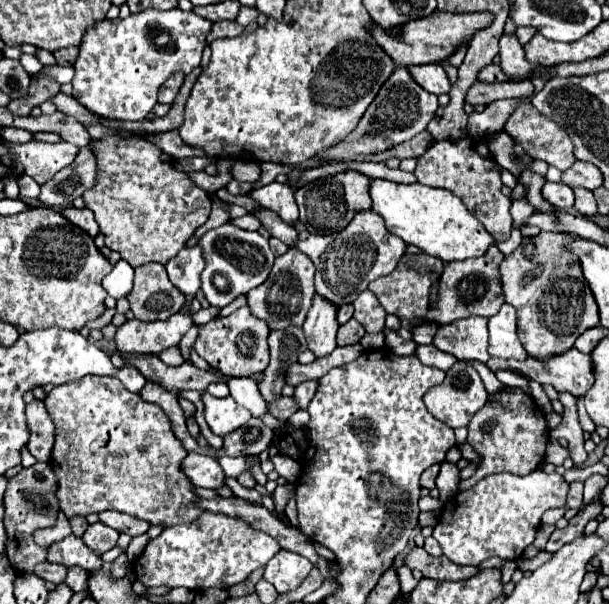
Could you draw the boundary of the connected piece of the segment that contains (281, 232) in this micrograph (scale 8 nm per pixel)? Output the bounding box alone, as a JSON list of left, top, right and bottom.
[252,208,298,248]

